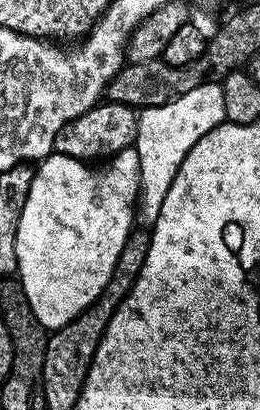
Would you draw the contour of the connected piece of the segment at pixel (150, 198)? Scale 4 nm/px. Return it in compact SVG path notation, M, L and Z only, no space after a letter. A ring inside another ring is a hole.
M207 82L186 92L186 96L178 96L161 106L146 106L139 111L134 149L140 161L138 222L141 227L155 226L158 212L162 212L162 200L166 200L166 192L170 192L170 184L182 160L186 160L186 152L190 152L190 148L194 148L206 132L215 130L225 121L225 112L226 104L222 100L222 85L219 82Z

